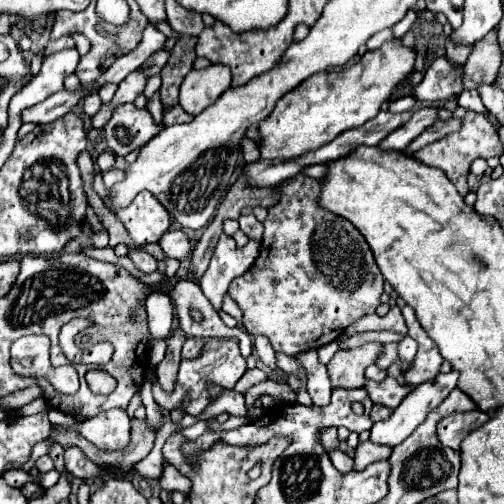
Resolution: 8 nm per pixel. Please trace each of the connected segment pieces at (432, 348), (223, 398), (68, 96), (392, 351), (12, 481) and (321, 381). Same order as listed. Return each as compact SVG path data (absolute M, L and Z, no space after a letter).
M404 306L402 308L402 316L406 320L406 326L408 326L408 336L414 338L418 342L418 354L412 362L412 368L408 372L404 372L404 380L408 384L422 384L422 382L428 382L428 380L434 380L438 374L440 374L440 366L444 362L444 358L440 356L436 344L428 338L428 334L424 332L424 328L418 324L416 320L416 314L410 306Z
M222 390L217 398L212 403L209 403L208 408L198 416L198 420L216 418L222 412L228 412L232 416L246 416L244 394L240 394L236 390Z
M80 86L76 92L60 90L52 96L48 96L48 100L38 102L36 106L24 110L22 120L24 122L34 122L34 124L50 124L50 122L66 116L88 94L92 94L92 92L84 92L84 86Z
M386 344L382 356L380 356L378 362L376 362L376 366L388 368L390 364L394 364L394 362L398 362L398 360L400 360L400 358L398 358L398 344Z
M10 470L4 474L4 480L14 488L24 488L26 482L34 482L30 472L26 472L26 470Z
M316 350L304 352L304 354L298 354L294 358L306 370L306 376L308 376L308 386L306 388L308 388L308 394L310 394L312 402L318 404L318 406L330 404L332 384L330 384L330 376L328 376L326 366L318 362L318 352Z

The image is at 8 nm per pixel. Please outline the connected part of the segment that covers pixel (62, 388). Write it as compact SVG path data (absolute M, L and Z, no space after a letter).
M64 366L64 376L56 376L56 380L48 380L60 394L74 394L78 390L78 374L74 366Z

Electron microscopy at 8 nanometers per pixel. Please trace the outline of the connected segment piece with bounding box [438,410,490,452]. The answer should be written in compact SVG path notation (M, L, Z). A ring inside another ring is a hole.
M480 410L450 414L448 418L440 420L438 438L446 448L460 452L460 442L464 440L464 436L468 436L468 432L474 432L474 428L480 428L480 424L484 424L488 418L490 416Z

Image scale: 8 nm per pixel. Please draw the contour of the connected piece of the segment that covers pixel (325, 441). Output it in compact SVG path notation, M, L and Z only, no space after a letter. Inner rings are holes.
M328 428L328 430L324 430L324 432L322 432L322 446L324 446L324 450L326 450L326 452L336 450L336 448L340 446L340 442L338 442L338 438L336 438L336 430L334 430L334 428Z

